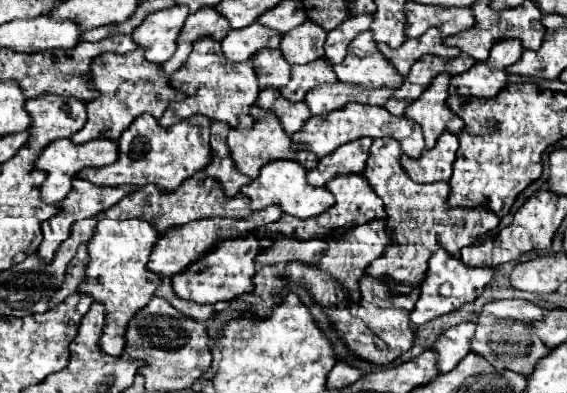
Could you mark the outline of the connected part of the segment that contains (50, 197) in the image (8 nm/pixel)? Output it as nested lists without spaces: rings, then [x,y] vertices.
[[[56,139],[52,141],[44,151],[42,155],[38,157],[36,161],[36,169],[42,169],[48,173],[46,181],[42,183],[40,191],[42,191],[42,197],[46,203],[54,203],[58,205],[60,201],[64,201],[64,197],[70,193],[72,189],[72,179],[82,171],[82,169],[88,169],[88,167],[106,167],[106,165],[112,165],[118,161],[118,145],[116,141],[106,141],[106,139],[100,139],[100,141],[88,141],[84,145],[76,145],[72,143],[70,139]]]

